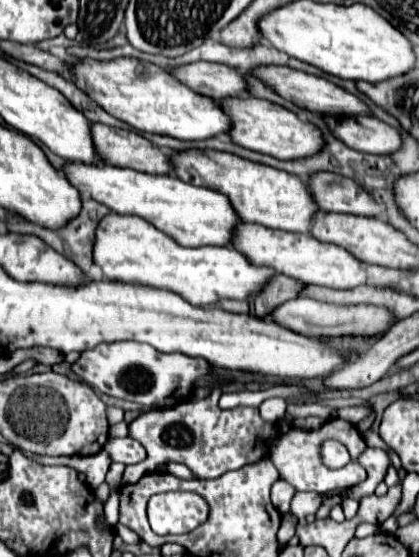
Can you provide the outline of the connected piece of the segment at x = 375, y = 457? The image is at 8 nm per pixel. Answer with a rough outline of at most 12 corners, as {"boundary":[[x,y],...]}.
{"boundary":[[383,448],[363,450],[357,462],[367,470],[365,482],[347,496],[361,500],[385,478],[389,456]]}

